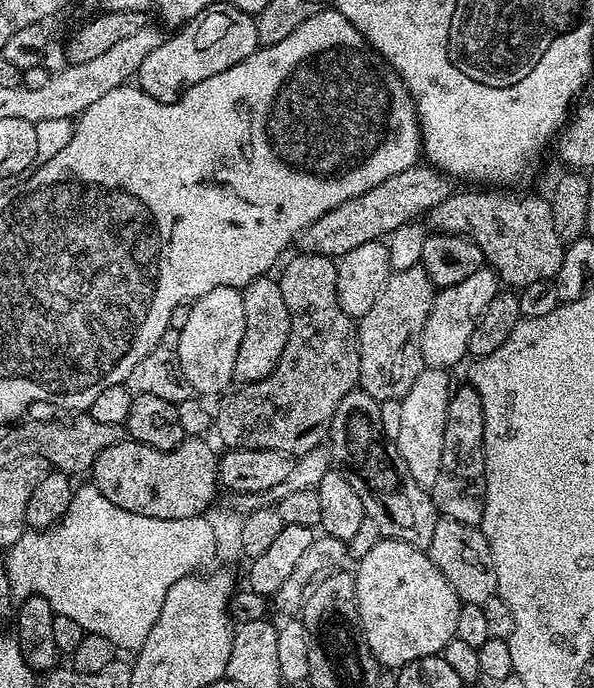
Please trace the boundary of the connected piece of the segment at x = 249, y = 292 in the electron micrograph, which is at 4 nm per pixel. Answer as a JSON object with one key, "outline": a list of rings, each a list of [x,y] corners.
{"outline":[[[266,275],[251,280],[242,290],[242,306],[246,310],[246,330],[242,334],[242,346],[238,346],[235,379],[261,380],[278,366],[278,358],[286,350],[286,338],[290,338],[290,310],[286,310],[279,279]]]}

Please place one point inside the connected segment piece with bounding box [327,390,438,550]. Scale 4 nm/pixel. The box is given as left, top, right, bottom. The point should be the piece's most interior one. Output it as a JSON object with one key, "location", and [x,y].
{"location":[370,460]}

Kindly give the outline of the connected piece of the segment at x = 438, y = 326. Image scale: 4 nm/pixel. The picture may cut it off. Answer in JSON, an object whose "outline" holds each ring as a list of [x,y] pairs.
{"outline":[[[485,266],[458,282],[458,286],[441,288],[433,295],[426,326],[422,326],[422,358],[427,367],[452,370],[460,359],[468,356],[470,334],[474,334],[474,326],[478,326],[486,306],[490,306],[501,288],[500,277]]]}

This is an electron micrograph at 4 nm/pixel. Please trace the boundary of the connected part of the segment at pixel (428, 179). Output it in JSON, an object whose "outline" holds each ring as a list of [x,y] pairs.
{"outline":[[[431,166],[407,168],[402,174],[394,174],[394,178],[386,178],[386,182],[378,182],[374,190],[366,190],[366,194],[358,194],[358,198],[350,198],[350,202],[342,202],[342,206],[322,214],[298,237],[299,247],[333,258],[345,256],[366,242],[384,240],[398,226],[419,221],[453,191],[453,181]]]}

